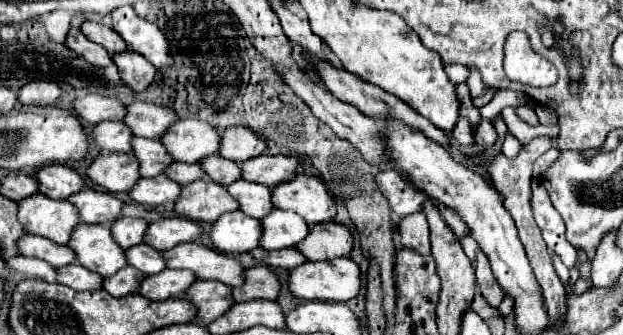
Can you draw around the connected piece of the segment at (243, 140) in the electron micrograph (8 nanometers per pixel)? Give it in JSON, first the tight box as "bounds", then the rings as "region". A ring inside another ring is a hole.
{"bounds":[219,126,267,162],"region":[[[231,126],[223,132],[219,154],[233,162],[245,162],[249,158],[261,156],[267,150],[267,142],[253,130],[243,126]]]}

